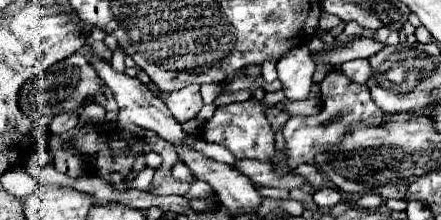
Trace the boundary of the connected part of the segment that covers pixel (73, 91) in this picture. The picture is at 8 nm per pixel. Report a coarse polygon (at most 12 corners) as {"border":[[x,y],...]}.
{"border":[[83,52],[19,90],[19,108],[49,146],[49,122],[101,92]]}

